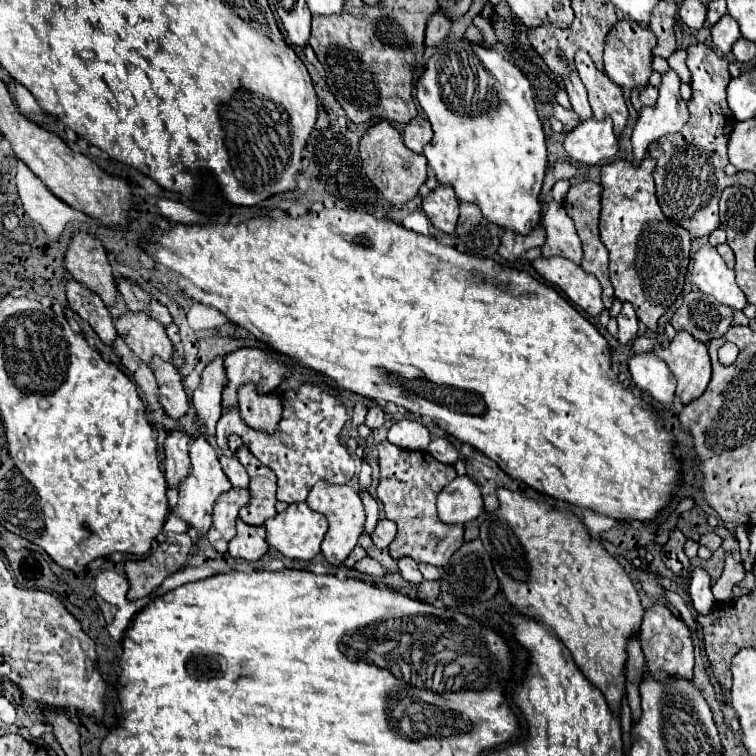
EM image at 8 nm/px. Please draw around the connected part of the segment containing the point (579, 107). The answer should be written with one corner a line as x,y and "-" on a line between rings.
574,72
570,74
568,78
564,78
564,84
566,84
566,92
570,96
570,102
572,102
572,108
574,112
580,116
580,120
588,120
592,118
592,108
588,104
588,96
586,96
586,88
580,80
580,76

